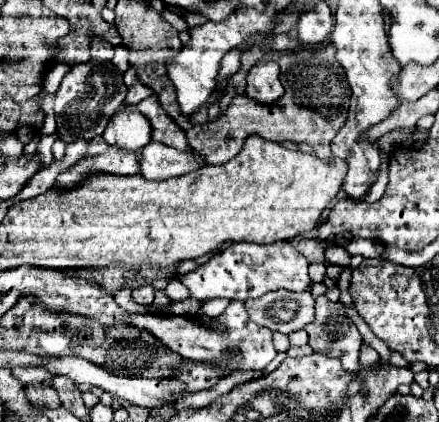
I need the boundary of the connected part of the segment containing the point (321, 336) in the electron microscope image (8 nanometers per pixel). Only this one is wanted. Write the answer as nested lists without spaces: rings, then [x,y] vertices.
[[[326,295],[316,297],[316,319],[306,327],[310,347],[326,357],[338,357],[346,371],[358,369],[362,335],[348,319],[346,307],[340,301],[330,301]]]

